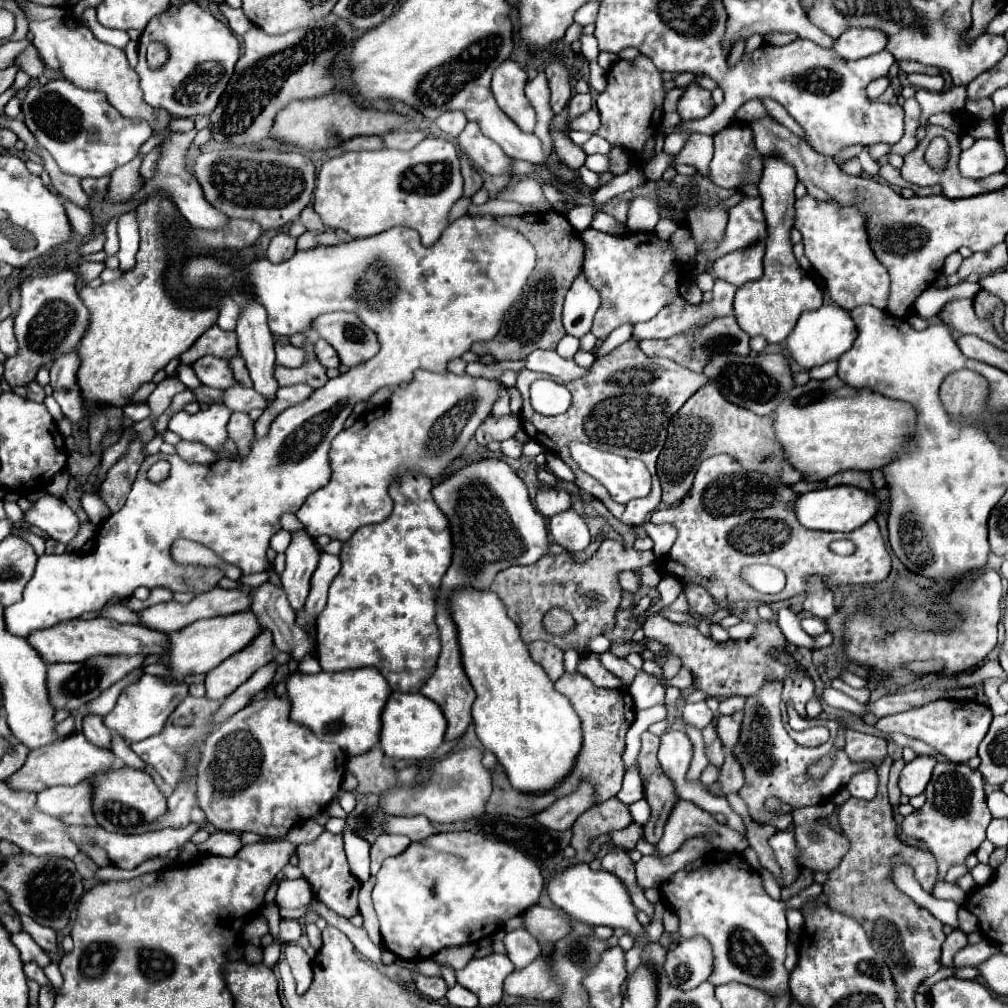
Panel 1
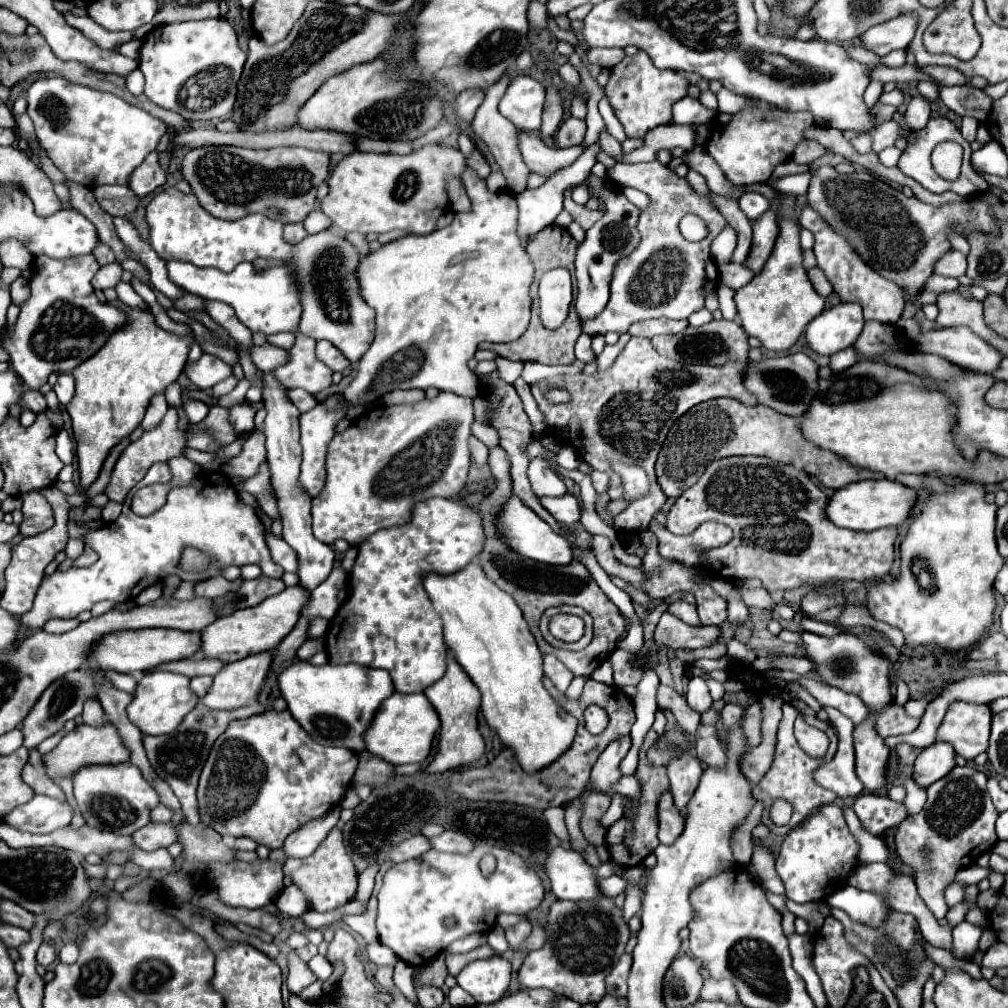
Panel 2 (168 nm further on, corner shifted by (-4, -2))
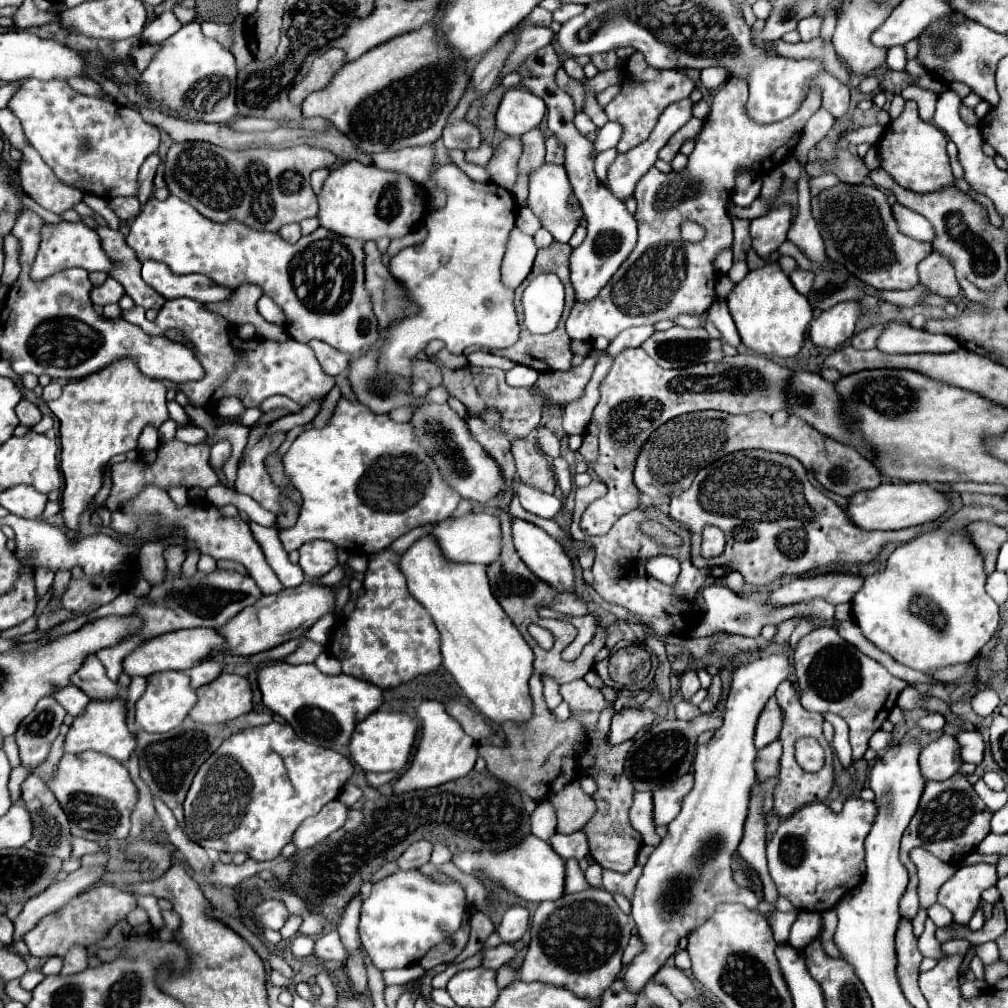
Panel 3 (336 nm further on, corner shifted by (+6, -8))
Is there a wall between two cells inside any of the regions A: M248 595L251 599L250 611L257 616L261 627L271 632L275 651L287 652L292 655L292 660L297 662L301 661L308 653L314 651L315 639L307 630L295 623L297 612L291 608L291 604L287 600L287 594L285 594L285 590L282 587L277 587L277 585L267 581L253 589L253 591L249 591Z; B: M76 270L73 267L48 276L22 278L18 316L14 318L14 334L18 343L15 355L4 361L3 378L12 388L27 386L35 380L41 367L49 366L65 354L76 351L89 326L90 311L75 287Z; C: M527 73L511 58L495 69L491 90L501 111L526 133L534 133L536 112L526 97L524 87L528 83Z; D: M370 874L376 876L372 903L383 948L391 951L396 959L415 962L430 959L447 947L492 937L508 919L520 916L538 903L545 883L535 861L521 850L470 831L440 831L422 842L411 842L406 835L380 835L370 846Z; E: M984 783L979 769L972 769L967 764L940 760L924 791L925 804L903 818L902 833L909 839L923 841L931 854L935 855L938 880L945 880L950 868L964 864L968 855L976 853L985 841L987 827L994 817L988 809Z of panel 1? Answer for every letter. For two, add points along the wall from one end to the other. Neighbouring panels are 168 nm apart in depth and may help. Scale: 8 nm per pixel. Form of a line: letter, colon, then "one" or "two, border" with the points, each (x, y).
A: one
B: one
C: one
D: two, border (411, 842), (401, 853), (389, 856), (380, 865), (376, 875)
E: one

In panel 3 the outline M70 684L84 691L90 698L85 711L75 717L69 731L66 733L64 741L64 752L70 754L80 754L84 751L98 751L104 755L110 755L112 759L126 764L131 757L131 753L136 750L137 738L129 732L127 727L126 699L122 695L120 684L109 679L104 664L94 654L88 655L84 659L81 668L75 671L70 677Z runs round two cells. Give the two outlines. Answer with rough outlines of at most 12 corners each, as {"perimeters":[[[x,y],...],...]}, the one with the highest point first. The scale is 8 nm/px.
{"perimeters":[[[94,654],[84,659],[70,684],[91,701],[115,701],[120,684],[109,679]],[[126,699],[90,701],[64,752],[98,751],[126,764],[137,747]]]}

